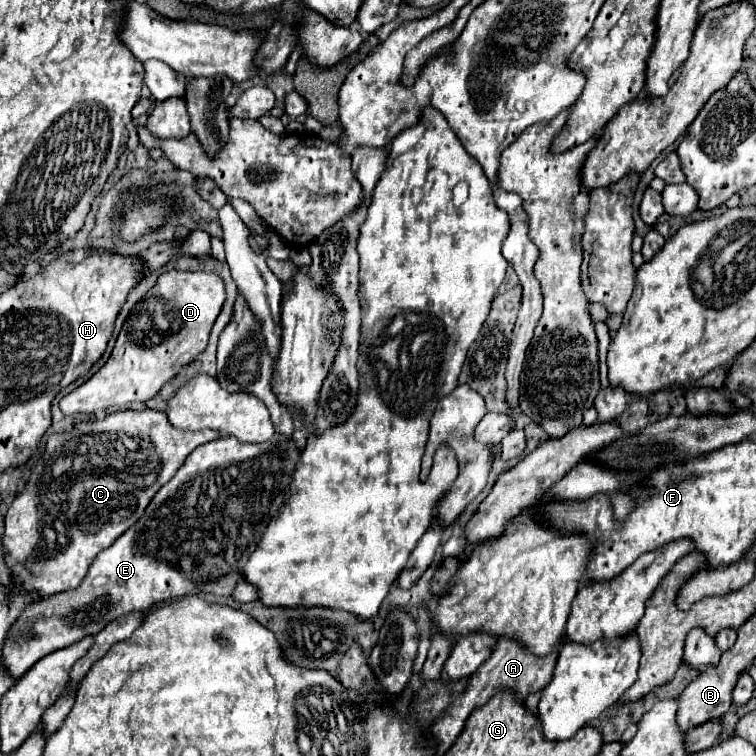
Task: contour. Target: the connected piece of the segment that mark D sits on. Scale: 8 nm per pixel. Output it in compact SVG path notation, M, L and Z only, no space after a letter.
M165 271L159 275L157 285L131 309L123 329L117 337L115 349L111 351L109 361L81 387L61 399L61 411L65 415L77 413L105 413L107 409L125 409L131 403L145 403L147 399L155 397L159 389L171 381L181 367L195 361L197 355L203 353L209 341L211 327L221 313L225 301L225 285L217 273L203 273L203 271Z

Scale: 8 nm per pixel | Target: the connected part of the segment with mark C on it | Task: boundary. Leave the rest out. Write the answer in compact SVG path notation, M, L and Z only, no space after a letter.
M125 409L101 421L83 421L69 431L53 433L25 489L15 495L5 513L1 543L13 581L39 597L77 589L97 553L113 545L143 515L153 495L177 473L187 455L217 437L219 433L209 429L175 429L163 411L153 409Z

